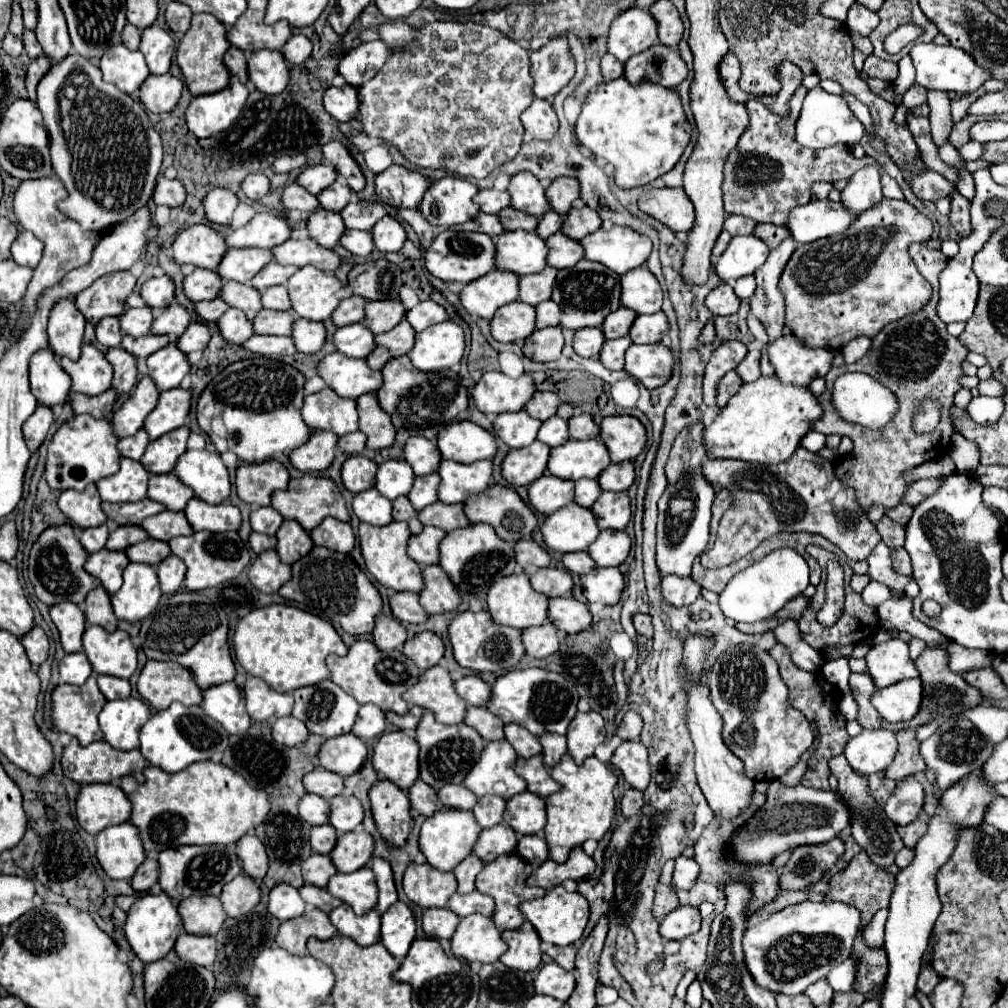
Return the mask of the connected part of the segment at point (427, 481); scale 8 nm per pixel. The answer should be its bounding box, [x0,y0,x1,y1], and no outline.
[407,473,441,509]

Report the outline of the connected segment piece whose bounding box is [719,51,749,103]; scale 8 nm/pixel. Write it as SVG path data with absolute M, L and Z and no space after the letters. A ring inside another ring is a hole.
M731 51L719 63L719 77L721 77L721 83L723 83L731 101L745 103L749 99L749 95L739 91L739 85L737 85L737 81L739 81L739 63L737 63L737 57Z

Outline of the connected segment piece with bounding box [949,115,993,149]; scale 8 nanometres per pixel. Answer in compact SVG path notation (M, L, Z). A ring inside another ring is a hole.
M965 115L959 123L955 123L953 131L951 131L951 137L949 141L953 143L955 149L963 147L965 143L971 141L971 135L969 135L969 129L977 123L977 121L983 121L983 119L993 119L993 117L975 117L975 115Z

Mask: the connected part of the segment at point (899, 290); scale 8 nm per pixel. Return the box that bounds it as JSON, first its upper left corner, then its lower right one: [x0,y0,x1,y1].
[779,199,931,347]

